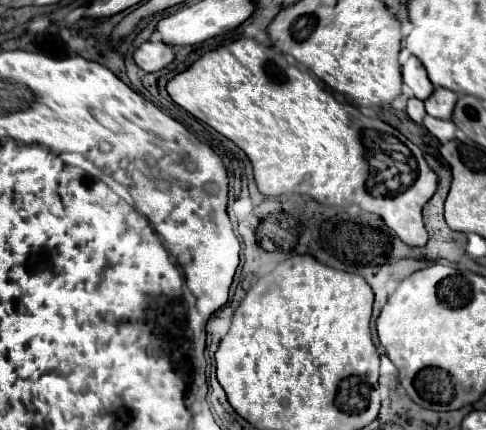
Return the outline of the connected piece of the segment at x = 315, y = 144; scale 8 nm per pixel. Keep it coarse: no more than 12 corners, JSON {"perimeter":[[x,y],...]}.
{"perimeter":[[240,38],[170,98],[246,152],[266,196],[356,204],[408,246],[438,176],[372,198],[360,128],[284,54]]}

